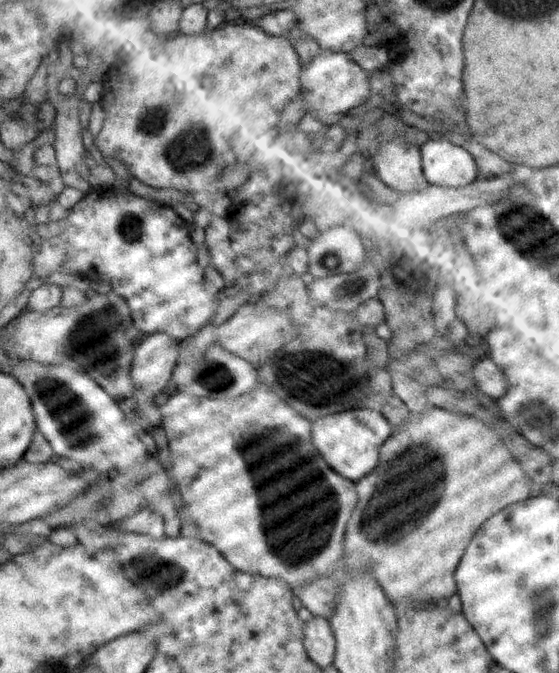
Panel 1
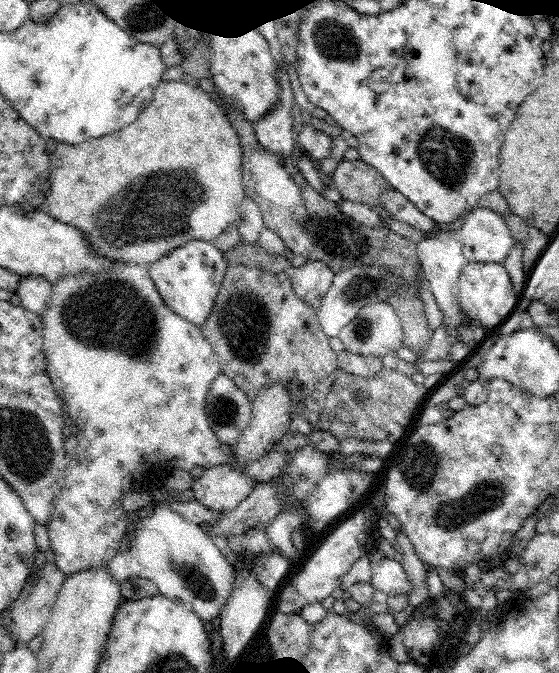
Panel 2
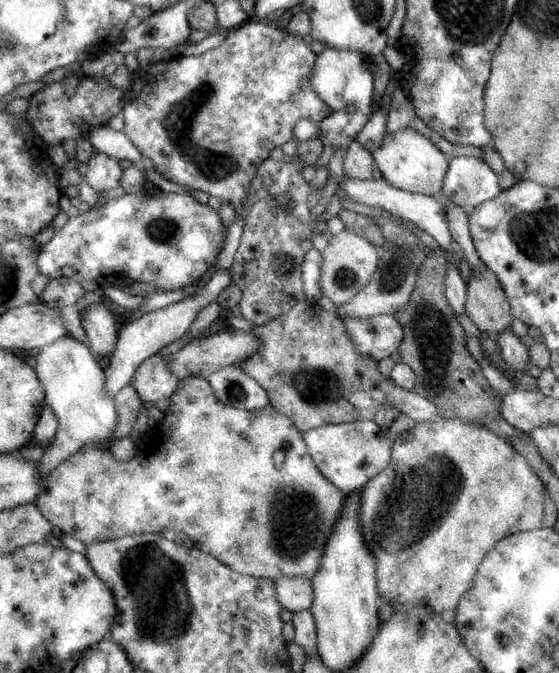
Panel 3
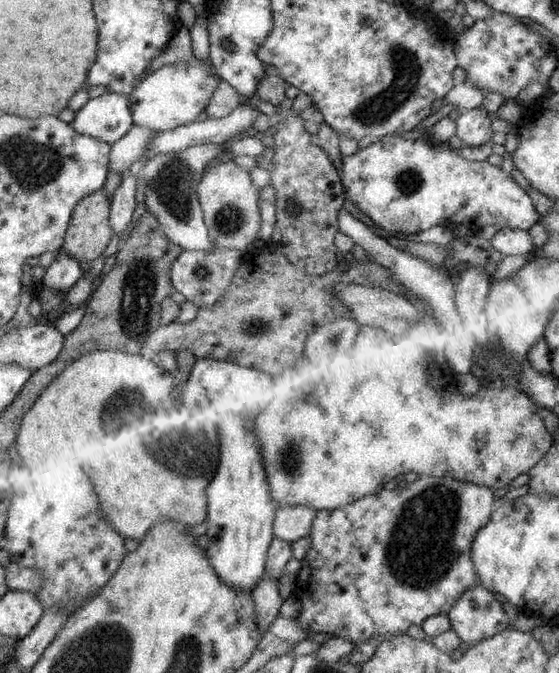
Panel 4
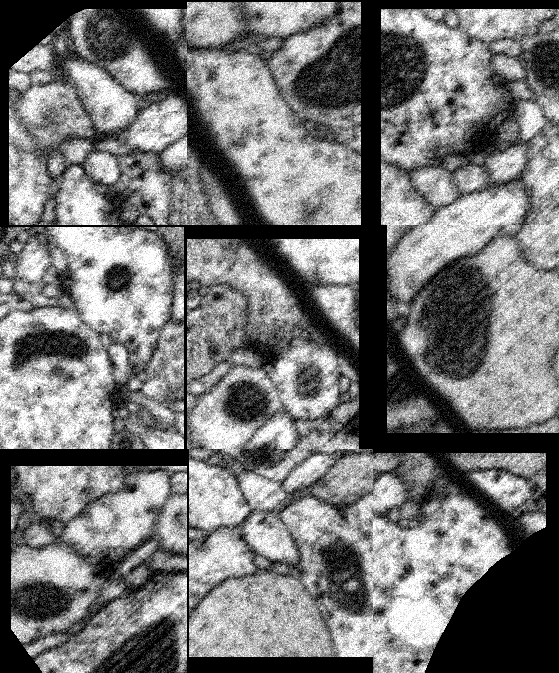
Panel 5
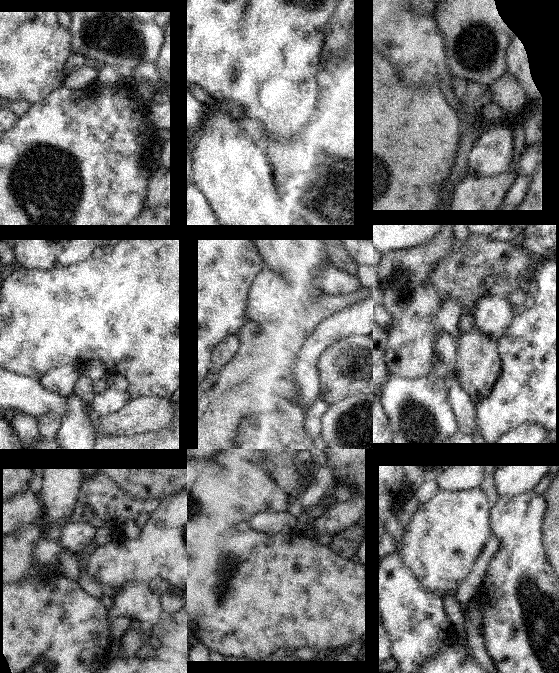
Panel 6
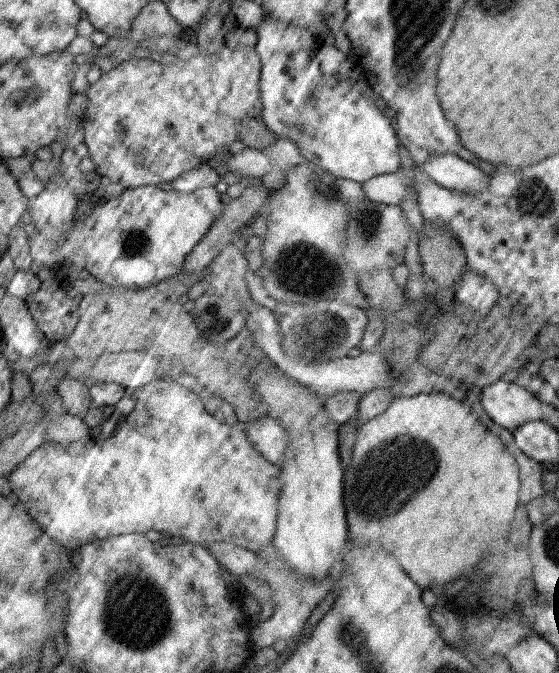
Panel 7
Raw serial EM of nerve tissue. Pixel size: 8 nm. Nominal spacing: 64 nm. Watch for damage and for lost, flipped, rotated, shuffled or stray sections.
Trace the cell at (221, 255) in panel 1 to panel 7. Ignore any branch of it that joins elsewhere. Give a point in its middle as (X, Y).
(146, 123)

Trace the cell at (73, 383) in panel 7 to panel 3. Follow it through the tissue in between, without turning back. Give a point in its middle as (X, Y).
(99, 324)

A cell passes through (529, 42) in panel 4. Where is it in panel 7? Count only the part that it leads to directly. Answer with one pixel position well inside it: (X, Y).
(12, 111)

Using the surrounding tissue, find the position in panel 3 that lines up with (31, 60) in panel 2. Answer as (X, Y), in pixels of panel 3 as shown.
(524, 657)

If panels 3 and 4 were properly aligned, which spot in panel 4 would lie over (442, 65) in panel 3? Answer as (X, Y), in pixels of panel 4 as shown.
(140, 2)

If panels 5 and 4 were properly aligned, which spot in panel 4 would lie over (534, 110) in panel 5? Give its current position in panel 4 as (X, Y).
(292, 636)

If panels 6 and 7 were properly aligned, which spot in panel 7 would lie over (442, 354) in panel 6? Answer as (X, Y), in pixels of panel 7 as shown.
(412, 284)

